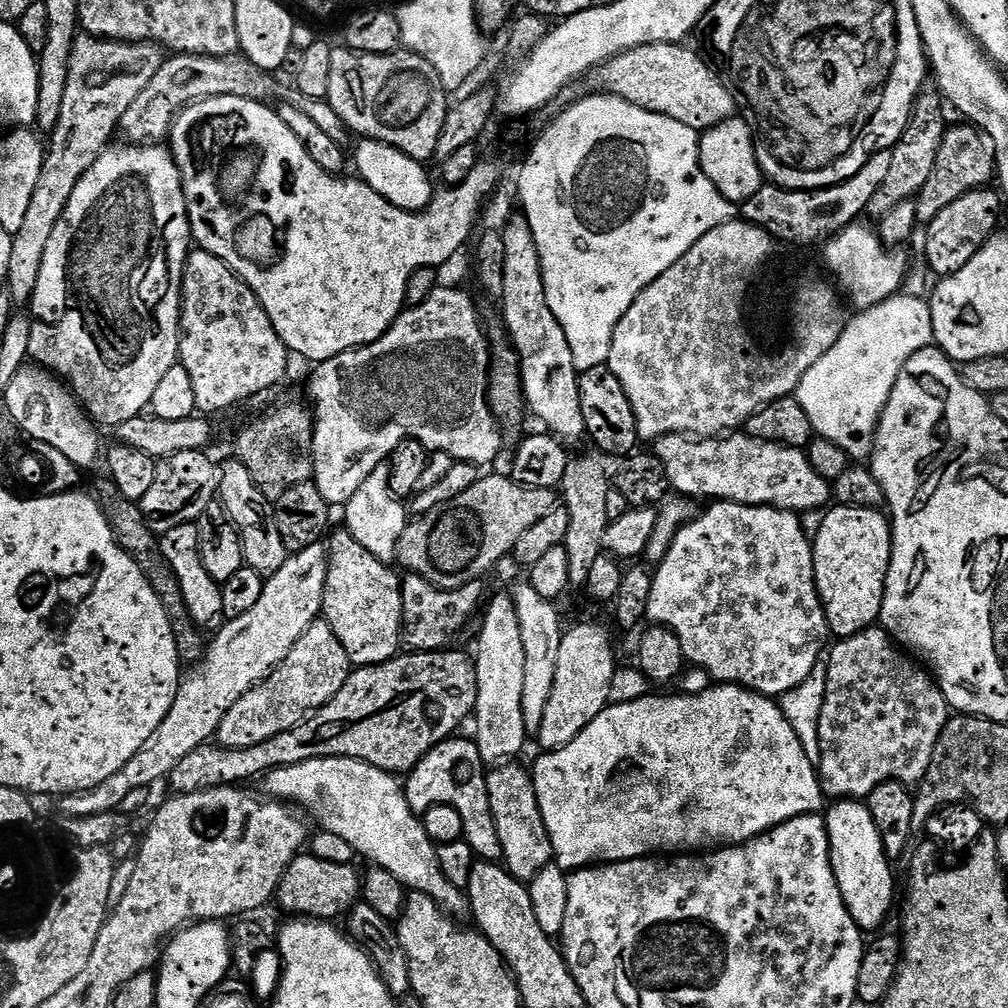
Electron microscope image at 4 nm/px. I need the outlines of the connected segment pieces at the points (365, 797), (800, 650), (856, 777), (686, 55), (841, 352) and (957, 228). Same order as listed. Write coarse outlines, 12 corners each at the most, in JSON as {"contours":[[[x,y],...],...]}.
{"contours":[[[323,756],[263,777],[453,917],[467,895],[393,773]],[[712,502],[647,619],[713,681],[782,697],[830,640],[810,532]],[[883,627],[837,639],[820,789],[919,785],[950,719]],[[683,43],[593,67],[591,95],[620,97],[699,132],[737,111]],[[925,297],[855,313],[794,393],[856,462],[904,364],[934,340]],[[988,186],[926,225],[922,256],[952,276],[997,231],[1002,196]]]}

